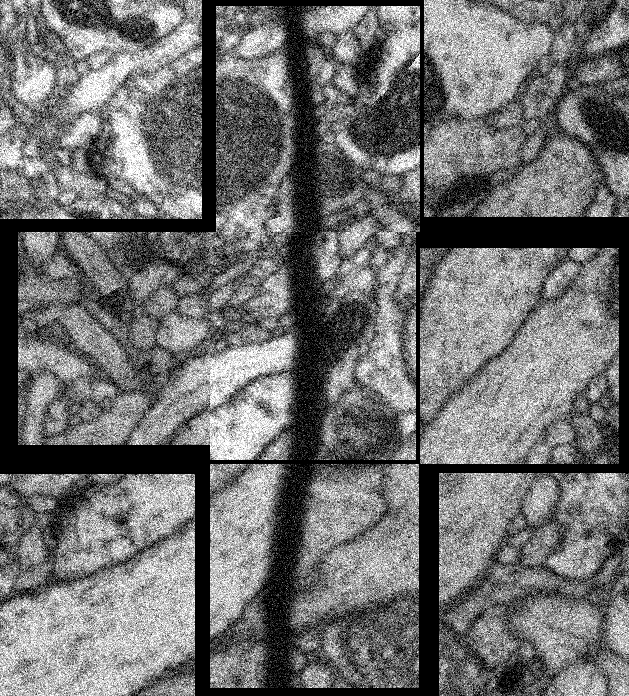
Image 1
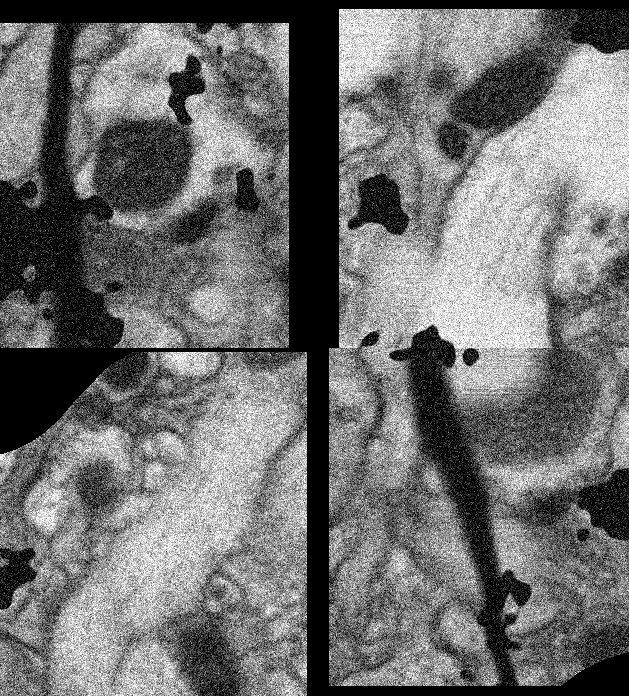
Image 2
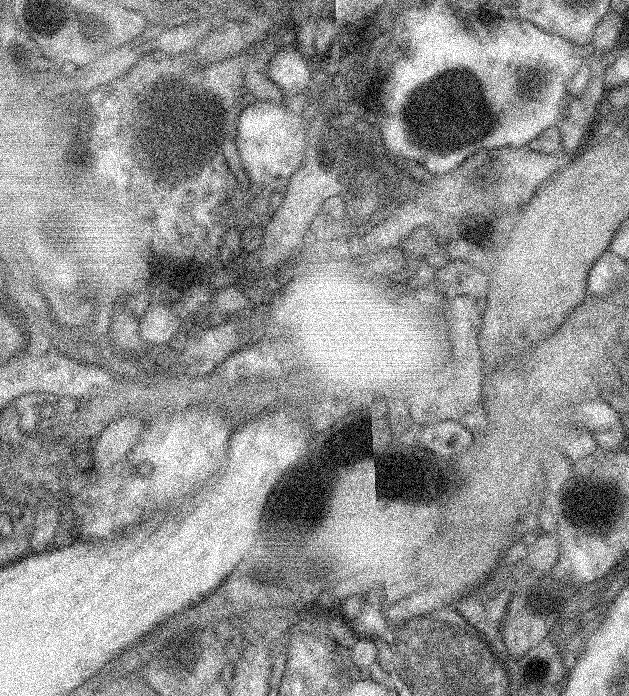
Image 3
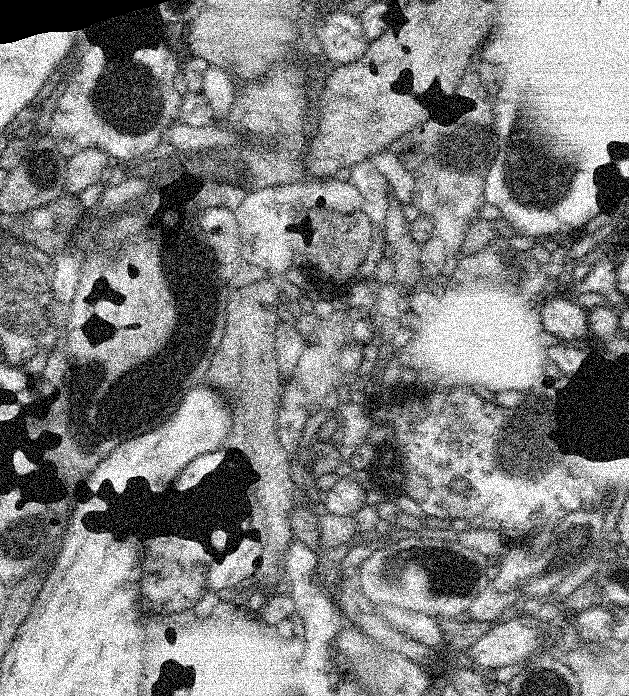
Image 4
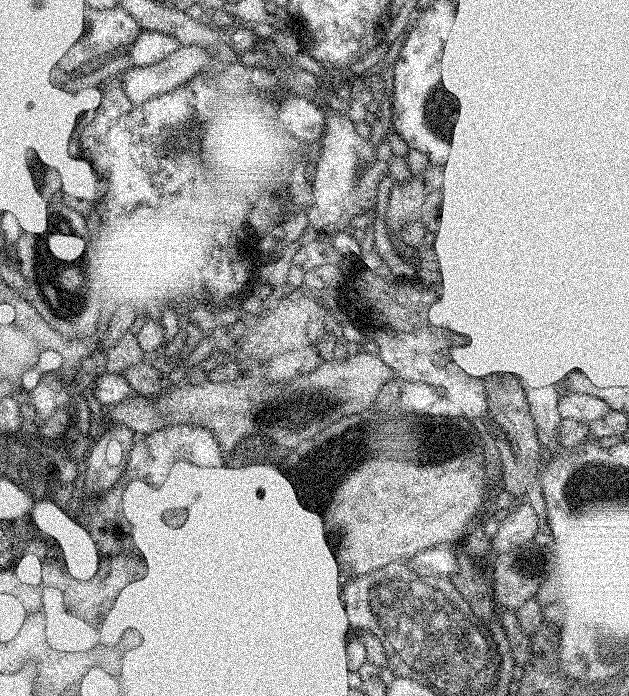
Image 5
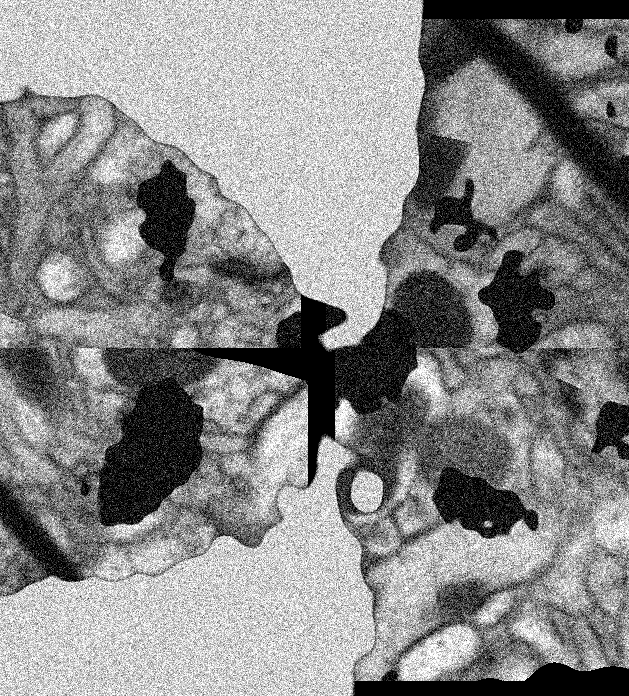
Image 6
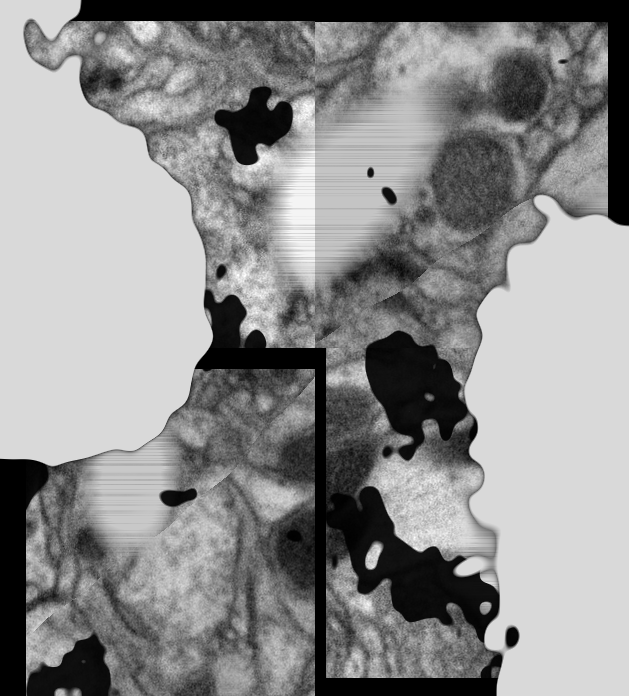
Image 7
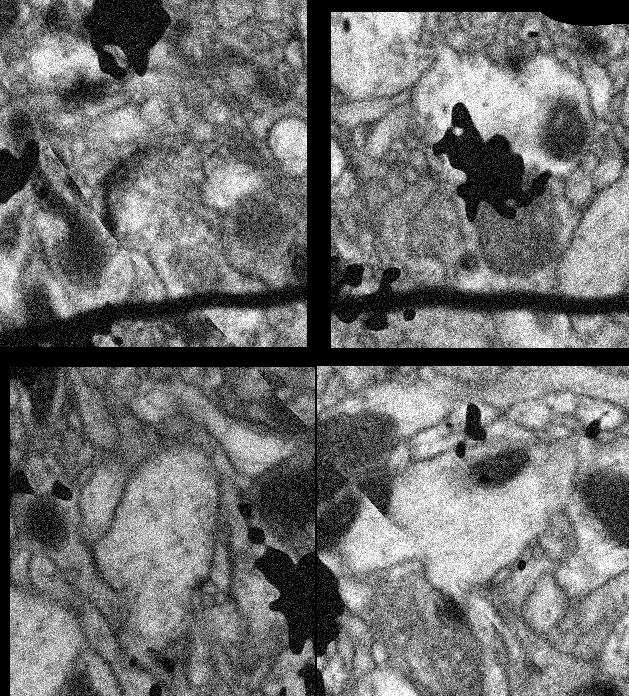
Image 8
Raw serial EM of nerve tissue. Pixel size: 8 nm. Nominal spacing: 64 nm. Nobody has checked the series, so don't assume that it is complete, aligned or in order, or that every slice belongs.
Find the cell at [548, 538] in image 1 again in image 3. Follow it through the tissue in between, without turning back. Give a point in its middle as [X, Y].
[541, 557]

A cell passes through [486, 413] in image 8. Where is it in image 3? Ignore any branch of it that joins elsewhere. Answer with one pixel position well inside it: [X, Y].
[446, 395]

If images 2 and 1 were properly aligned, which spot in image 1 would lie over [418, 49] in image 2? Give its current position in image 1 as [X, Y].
[305, 601]

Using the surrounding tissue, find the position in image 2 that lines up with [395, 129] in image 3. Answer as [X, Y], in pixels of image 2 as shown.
[141, 215]

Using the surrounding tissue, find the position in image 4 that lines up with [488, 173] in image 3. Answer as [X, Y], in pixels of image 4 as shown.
[473, 141]

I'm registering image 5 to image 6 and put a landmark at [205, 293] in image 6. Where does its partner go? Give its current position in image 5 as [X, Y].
[278, 226]

